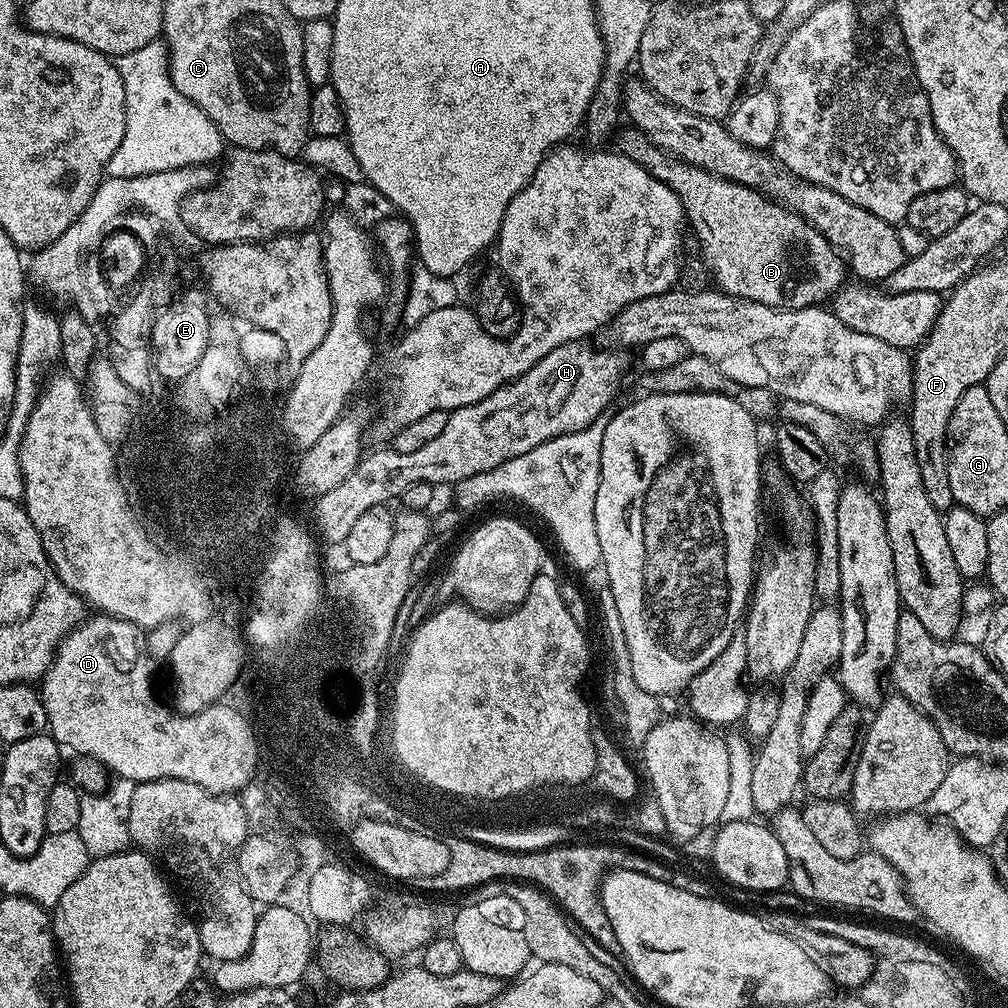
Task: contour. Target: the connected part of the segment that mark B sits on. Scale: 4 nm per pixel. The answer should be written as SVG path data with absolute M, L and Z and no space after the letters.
M631 126L625 128L625 132L620 130L615 133L615 147L634 162L638 162L638 166L645 168L654 178L670 186L674 194L678 194L684 207L687 227L696 235L696 240L700 243L699 255L708 270L711 283L719 291L734 296L737 300L762 302L762 306L771 308L820 306L840 291L846 280L844 257L837 253L824 235L806 223L796 212L768 199L761 192L745 184L723 180L692 164L686 164L675 156L669 156L667 152L651 144L637 128Z

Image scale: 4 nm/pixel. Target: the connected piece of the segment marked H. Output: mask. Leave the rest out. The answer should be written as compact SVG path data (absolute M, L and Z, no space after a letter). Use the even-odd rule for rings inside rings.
M577 342L563 344L550 350L550 354L546 354L546 358L530 366L526 374L522 374L516 380L511 380L508 384L503 384L501 388L494 390L494 394L473 404L455 408L448 413L448 421L446 427L442 429L442 434L438 434L438 438L432 439L427 446L422 446L418 450L410 450L410 454L402 454L391 446L376 448L373 452L365 451L360 461L356 463L356 468L350 474L350 478L346 478L346 482L338 482L334 490L326 490L326 494L322 494L315 501L314 528L319 539L325 545L326 543L343 545L348 539L350 530L354 530L354 522L358 522L358 518L366 510L387 505L389 503L387 500L395 501L406 490L406 486L411 486L413 482L426 482L433 486L461 484L466 478L474 478L474 474L494 470L502 466L502 462L510 462L510 458L518 458L534 450L534 446L542 446L542 442L552 440L562 434L577 432L585 428L587 424L601 419L613 407L611 406L612 399L615 398L616 391L619 390L620 383L623 382L624 375L628 372L629 356L627 351L603 347L591 348L588 342Z

